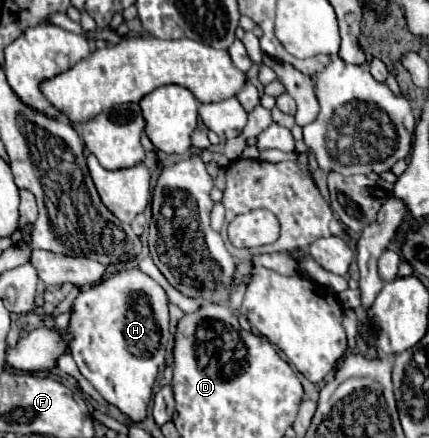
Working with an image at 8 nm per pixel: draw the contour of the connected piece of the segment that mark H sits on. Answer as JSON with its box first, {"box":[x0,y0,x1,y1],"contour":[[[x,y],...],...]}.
{"box":[69,269,171,421],"contour":[[[125,269],[105,277],[77,295],[69,331],[73,333],[71,355],[81,375],[107,403],[115,405],[131,421],[145,421],[153,385],[171,337],[163,287],[139,269]]]}

